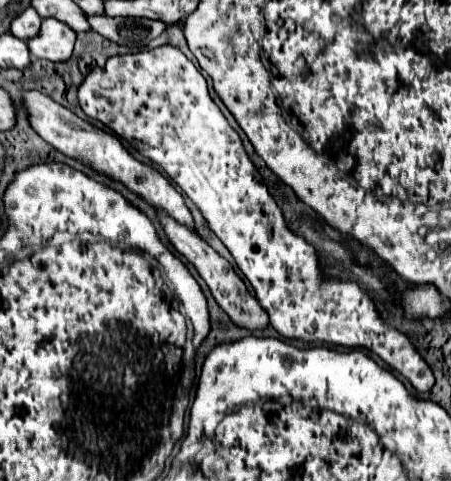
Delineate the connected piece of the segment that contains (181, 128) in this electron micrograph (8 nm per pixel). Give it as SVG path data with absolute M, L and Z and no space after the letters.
M163 45L149 51L111 57L103 69L95 67L85 77L79 87L79 105L85 115L101 121L121 139L129 141L145 157L157 163L169 175L169 179L173 179L181 187L181 191L201 209L213 233L223 241L243 275L251 281L259 303L271 317L271 325L283 337L301 339L307 343L323 341L341 347L365 347L377 353L391 369L399 371L407 381L411 381L411 385L419 393L425 393L433 387L435 377L429 371L429 365L423 361L423 357L403 333L389 327L379 317L373 301L357 283L323 279L315 249L287 227L281 209L269 195L265 183L261 181L261 175L247 157L237 131L231 129L225 115L209 97L205 77L177 47Z

